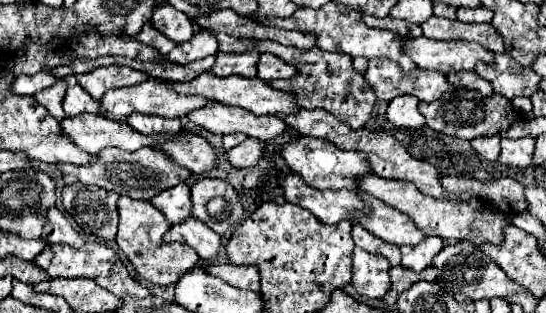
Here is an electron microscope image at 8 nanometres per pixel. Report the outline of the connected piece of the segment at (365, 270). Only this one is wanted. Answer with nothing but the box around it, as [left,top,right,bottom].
[352,247,390,297]

